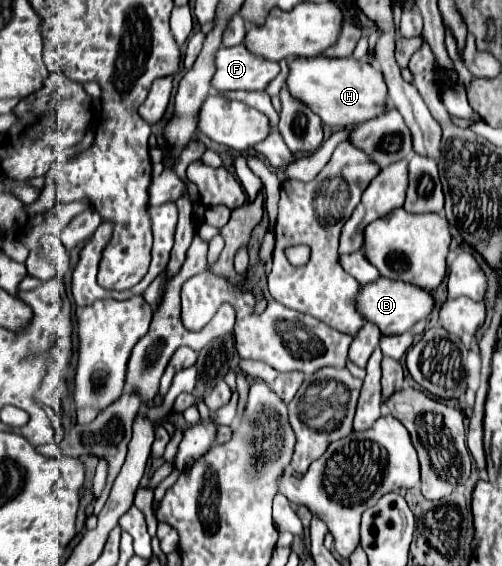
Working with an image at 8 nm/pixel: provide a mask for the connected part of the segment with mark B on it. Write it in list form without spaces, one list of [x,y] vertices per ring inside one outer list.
[[[380,277],[378,281],[372,281],[370,285],[360,287],[360,291],[356,295],[356,305],[358,305],[358,311],[362,311],[362,317],[366,317],[366,321],[374,323],[382,331],[382,335],[398,335],[398,333],[410,331],[410,327],[416,321],[426,319],[434,307],[434,299],[428,291],[424,291],[416,285]]]

